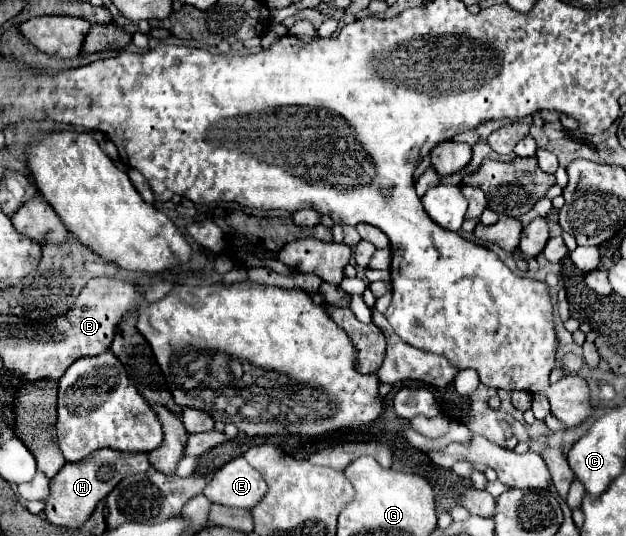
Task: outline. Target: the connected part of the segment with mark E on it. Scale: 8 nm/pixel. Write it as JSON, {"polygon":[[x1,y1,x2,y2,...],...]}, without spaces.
{"polygon":[[236,457,220,467,214,475,214,481,210,481,210,485,204,489,204,495,210,501,244,509,256,507,266,493,266,481,244,457]]}

